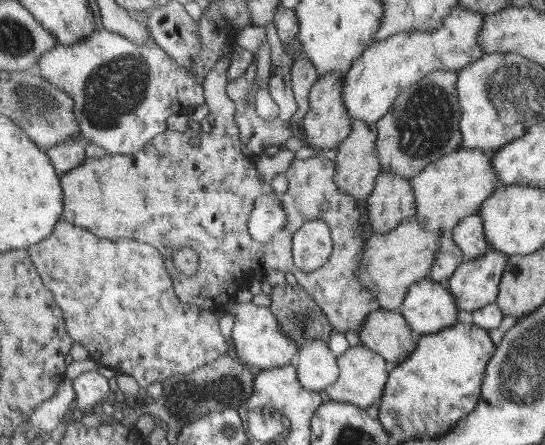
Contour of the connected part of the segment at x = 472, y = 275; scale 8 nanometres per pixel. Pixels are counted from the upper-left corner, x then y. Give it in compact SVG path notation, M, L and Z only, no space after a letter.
M491 248L486 255L466 260L458 267L446 283L458 299L463 319L468 319L470 312L497 302L509 263L510 256Z

